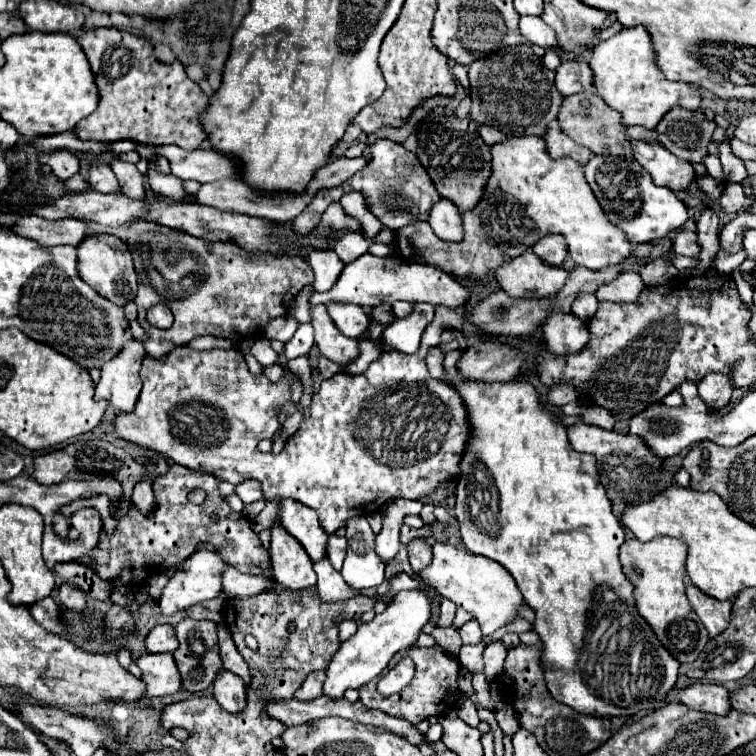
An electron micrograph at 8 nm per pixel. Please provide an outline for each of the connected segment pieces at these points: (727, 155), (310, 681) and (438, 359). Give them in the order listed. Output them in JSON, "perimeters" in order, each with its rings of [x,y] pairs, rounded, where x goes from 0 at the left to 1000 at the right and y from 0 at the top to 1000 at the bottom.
{"perimeters":[[[[955,188],[955,190],[952,190],[952,214],[955,214],[955,222],[958,222],[958,235],[960,235],[963,241],[981,241],[984,235],[989,235],[984,212],[976,209],[976,206],[968,201],[966,188]]],[[[429,886],[413,889],[413,892],[402,899],[402,905],[392,913],[392,923],[397,923],[397,926],[415,926],[415,923],[426,921],[429,897],[431,897],[431,889],[429,889]]],[[[579,458],[566,460],[563,484],[566,484],[571,500],[587,500],[587,495],[585,495],[585,463]]]]}

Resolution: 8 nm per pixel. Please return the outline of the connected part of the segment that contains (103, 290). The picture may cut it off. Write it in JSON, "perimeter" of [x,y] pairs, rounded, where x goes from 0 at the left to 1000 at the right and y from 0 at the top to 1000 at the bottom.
{"perimeter":[[[119,312],[103,325],[103,354],[111,368],[132,392],[140,392],[156,405],[164,405],[180,394],[183,373],[169,323],[161,317],[143,317],[140,312]]]}

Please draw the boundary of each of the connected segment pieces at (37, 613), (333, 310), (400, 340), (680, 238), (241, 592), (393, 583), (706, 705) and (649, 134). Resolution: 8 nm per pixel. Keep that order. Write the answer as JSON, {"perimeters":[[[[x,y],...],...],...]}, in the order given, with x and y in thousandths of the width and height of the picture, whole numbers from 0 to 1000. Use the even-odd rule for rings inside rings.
{"perimeters":[[[[61,788],[56,794],[50,794],[48,799],[40,799],[37,802],[42,817],[61,833],[69,833],[69,836],[82,836],[79,831],[79,823],[77,823],[77,799]]],[[[434,402],[434,415],[439,418],[439,426],[450,434],[450,439],[460,447],[481,447],[487,439],[489,415],[484,415],[481,407],[468,402]]],[[[548,402],[548,413],[542,418],[537,418],[534,423],[521,423],[508,434],[503,452],[519,463],[548,468],[556,458],[556,444],[561,434],[571,426],[571,421],[574,421],[571,405]]],[[[897,304],[892,323],[889,323],[894,336],[926,336],[926,323],[923,323],[923,310],[915,304]]],[[[299,749],[294,759],[294,775],[299,788],[333,788],[349,780],[360,778],[360,770],[349,762],[333,762],[333,759],[317,759],[310,749]]],[[[524,759],[519,767],[516,767],[516,783],[511,788],[505,788],[505,794],[516,794],[526,780],[540,780],[540,778],[553,778],[558,775],[550,765],[542,765],[540,759]]],[[[913,905],[907,910],[892,913],[892,921],[897,929],[910,931],[915,939],[926,942],[942,942],[942,944],[958,944],[963,942],[963,913],[952,905]]],[[[833,167],[831,180],[839,185],[865,185],[865,172],[854,172],[849,167]]]]}

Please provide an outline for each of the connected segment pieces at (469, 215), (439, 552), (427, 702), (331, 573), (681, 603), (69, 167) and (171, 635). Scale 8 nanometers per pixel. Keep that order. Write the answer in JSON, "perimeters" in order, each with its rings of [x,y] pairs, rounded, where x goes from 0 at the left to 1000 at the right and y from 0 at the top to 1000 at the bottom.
{"perimeters":[[[[688,180],[688,183],[669,183],[659,190],[648,193],[651,204],[651,230],[640,246],[640,257],[635,267],[611,283],[614,291],[614,315],[608,320],[590,320],[579,315],[566,294],[548,291],[540,299],[532,299],[524,307],[524,331],[532,344],[537,347],[556,347],[556,349],[571,349],[582,354],[585,360],[601,365],[603,370],[627,370],[635,373],[646,360],[653,360],[667,349],[667,333],[672,325],[683,323],[706,323],[714,317],[714,312],[725,307],[741,307],[749,312],[754,339],[765,352],[775,352],[780,357],[794,357],[799,352],[815,349],[833,339],[833,320],[828,312],[810,296],[804,296],[791,265],[783,259],[783,251],[778,249],[778,241],[772,238],[770,220],[759,212],[741,209],[733,212],[725,204],[722,188],[714,180]]],[[[574,720],[571,746],[563,751],[563,757],[556,759],[556,765],[569,772],[582,788],[627,812],[638,831],[638,839],[651,839],[653,833],[669,828],[675,820],[683,820],[688,815],[688,804],[693,802],[693,791],[683,778],[677,759],[667,749],[646,741],[643,735],[606,728],[598,720]]],[[[577,854],[577,857],[538,857],[520,868],[513,884],[522,881],[536,866],[548,873],[550,894],[548,894],[545,905],[537,913],[511,923],[513,931],[505,931],[505,934],[500,931],[503,939],[516,942],[516,944],[529,947],[529,950],[537,950],[545,958],[553,958],[556,952],[569,950],[571,944],[585,944],[587,939],[593,939],[593,937],[606,931],[608,913],[603,907],[603,897],[606,897],[606,889],[608,889],[608,878],[606,878],[603,870],[590,865],[582,854]]],[[[429,735],[426,741],[421,741],[415,746],[415,754],[421,759],[421,786],[426,788],[429,796],[444,796],[444,794],[455,794],[455,791],[466,791],[471,788],[471,783],[450,765],[450,757],[442,754],[442,749],[437,746],[437,741]]],[[[831,712],[820,722],[820,746],[825,759],[839,772],[839,791],[844,812],[860,825],[870,847],[884,857],[884,862],[902,878],[915,878],[921,868],[931,860],[937,849],[937,836],[918,812],[910,791],[905,786],[905,751],[907,725],[899,714],[889,712],[865,712],[860,717],[847,717],[844,712]]],[[[79,198],[79,201],[69,201],[69,204],[58,204],[53,209],[58,217],[63,217],[69,222],[69,230],[79,238],[90,238],[93,233],[98,233],[103,228],[103,206],[93,198]]],[[[222,825],[204,828],[198,833],[198,839],[193,841],[193,860],[201,862],[201,865],[206,865],[206,862],[230,862],[233,857],[235,857],[233,836]]]]}

